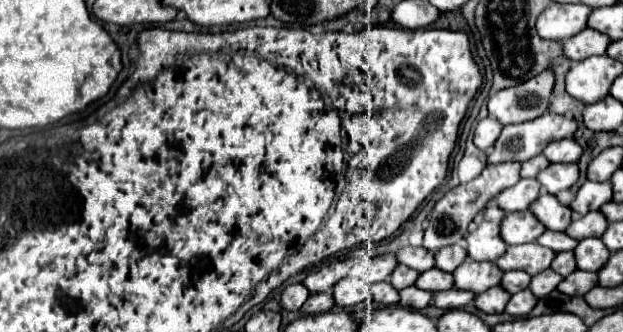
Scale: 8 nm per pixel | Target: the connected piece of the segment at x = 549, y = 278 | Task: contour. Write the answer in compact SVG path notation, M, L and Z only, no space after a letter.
M549 268L549 270L539 272L539 274L535 274L535 276L531 278L529 290L531 290L537 298L543 298L543 296L551 294L561 280L563 280L563 276L559 276L557 272L553 272L553 270Z

